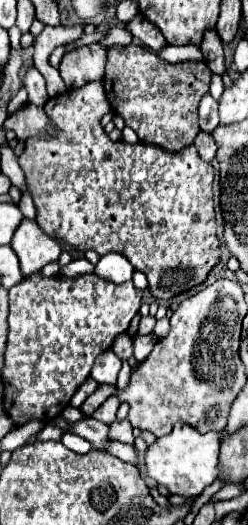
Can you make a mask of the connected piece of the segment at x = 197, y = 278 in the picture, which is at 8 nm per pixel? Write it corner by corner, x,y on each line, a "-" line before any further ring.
101,82
57,94
49,98
43,108
59,128
59,136
35,136
25,140
25,150
19,156
19,166
25,172
27,188
37,208
35,222
41,230
79,252
95,250
99,256
105,252
123,254
135,270
141,270
147,276
149,292
157,300
171,300
201,284
209,270
219,262
219,240
215,236
211,188
215,172
211,164
199,158
195,146
171,154
153,144
113,142
101,126
101,116
109,112

